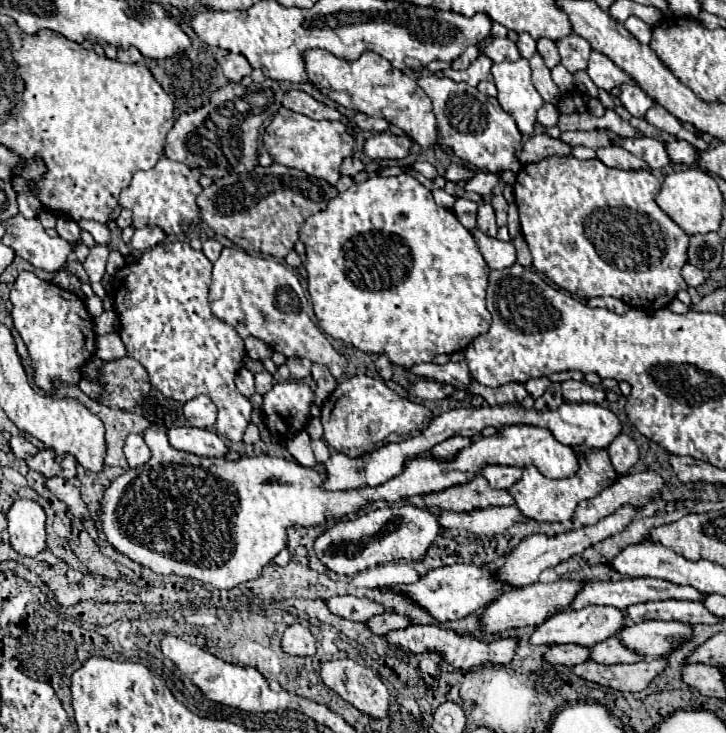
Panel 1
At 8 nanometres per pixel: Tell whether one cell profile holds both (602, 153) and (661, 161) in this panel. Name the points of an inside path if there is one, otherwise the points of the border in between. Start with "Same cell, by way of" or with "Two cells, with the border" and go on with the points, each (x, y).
Two cells, with the border (613, 145), (620, 146), (621, 148), (628, 150), (631, 154), (638, 156), (639, 158), (641, 158), (641, 160), (644, 160), (648, 164), (649, 168)

